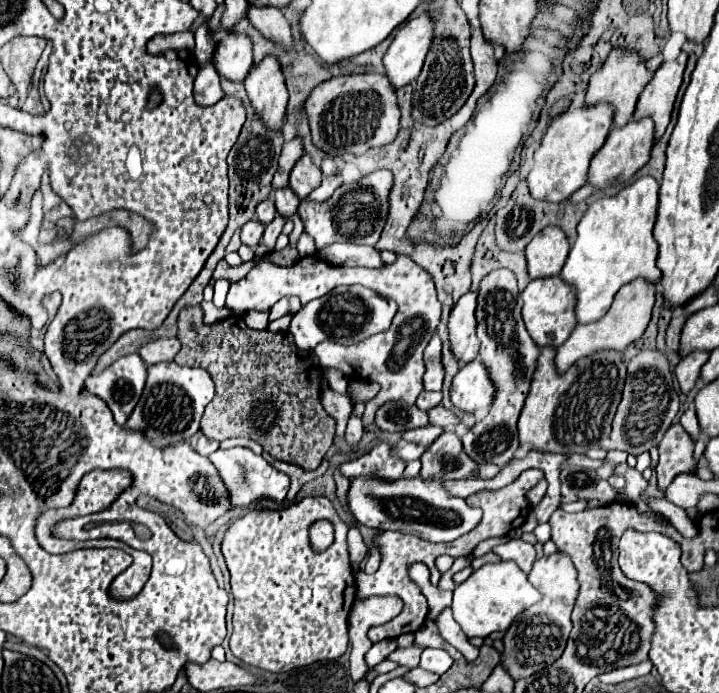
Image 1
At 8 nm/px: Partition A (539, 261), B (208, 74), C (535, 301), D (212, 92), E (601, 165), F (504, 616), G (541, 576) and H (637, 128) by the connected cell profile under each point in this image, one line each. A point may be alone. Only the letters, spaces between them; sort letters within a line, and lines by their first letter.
A
B D
C
E H
F
G

